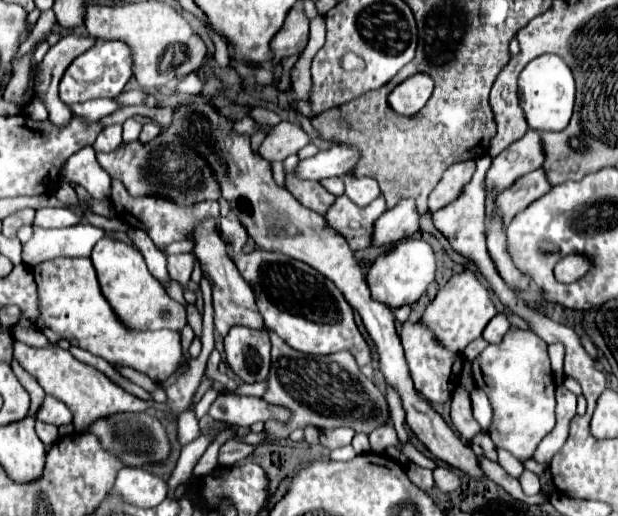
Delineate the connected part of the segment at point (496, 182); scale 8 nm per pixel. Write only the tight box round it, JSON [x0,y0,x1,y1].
[485,130,543,194]

